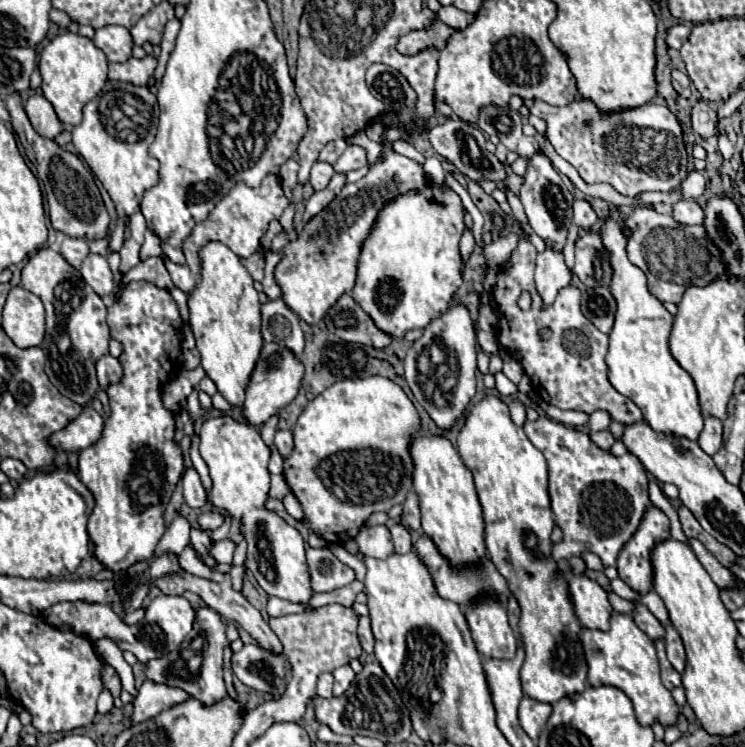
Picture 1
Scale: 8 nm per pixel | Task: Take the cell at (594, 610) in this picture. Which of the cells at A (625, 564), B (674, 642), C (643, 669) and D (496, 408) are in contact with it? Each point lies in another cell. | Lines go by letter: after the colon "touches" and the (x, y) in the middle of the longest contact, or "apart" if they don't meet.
A: apart
B: apart
C: touches (600, 629)
D: touches (572, 604)

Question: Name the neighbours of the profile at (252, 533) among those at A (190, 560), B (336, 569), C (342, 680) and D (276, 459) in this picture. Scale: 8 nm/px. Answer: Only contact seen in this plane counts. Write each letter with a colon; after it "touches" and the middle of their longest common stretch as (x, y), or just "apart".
A: apart
B: touches (308, 571)
C: apart
D: touches (268, 461)

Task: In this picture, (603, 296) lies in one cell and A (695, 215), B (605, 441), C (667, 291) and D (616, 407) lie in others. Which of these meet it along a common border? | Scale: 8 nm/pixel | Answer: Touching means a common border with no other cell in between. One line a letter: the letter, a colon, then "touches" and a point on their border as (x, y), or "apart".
A: apart
B: apart
C: apart
D: touches (589, 319)

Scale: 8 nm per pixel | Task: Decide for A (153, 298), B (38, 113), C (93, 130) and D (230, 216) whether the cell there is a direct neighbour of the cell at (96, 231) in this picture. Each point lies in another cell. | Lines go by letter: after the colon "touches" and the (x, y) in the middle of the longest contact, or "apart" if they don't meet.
A: apart
B: touches (32, 124)
C: touches (87, 165)
D: apart

